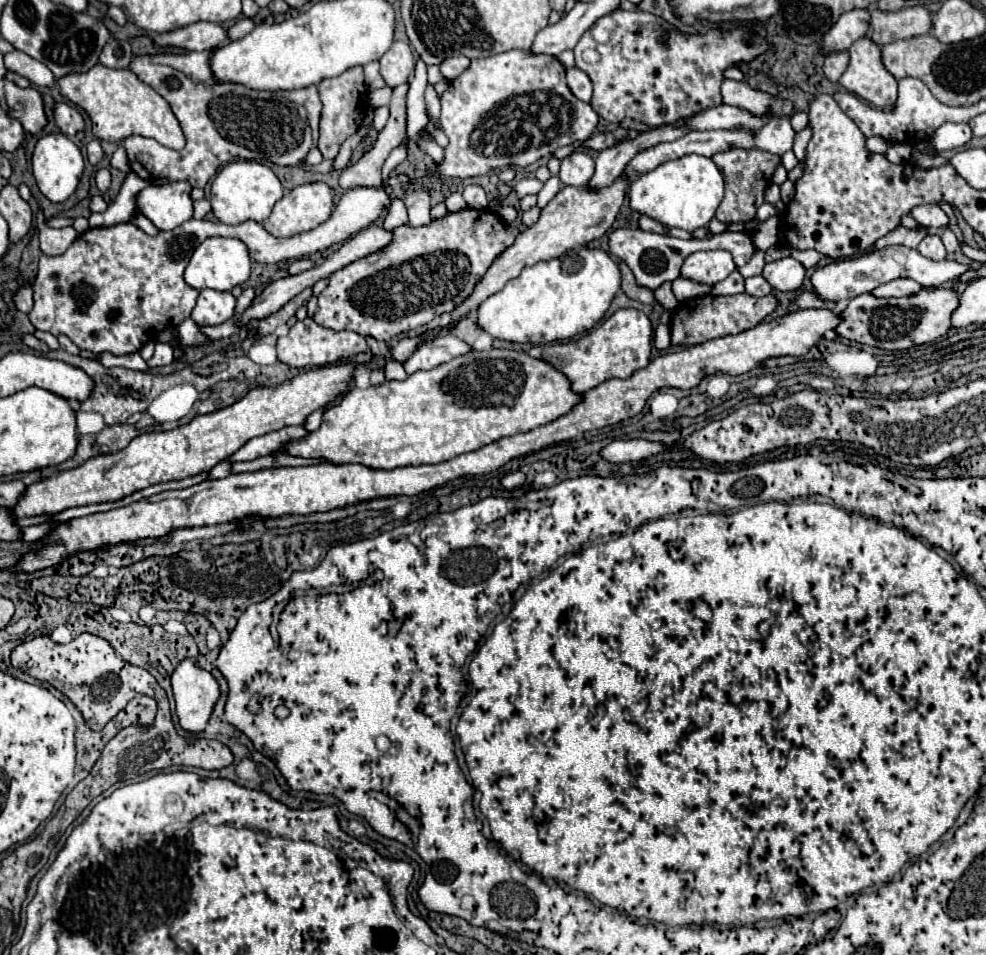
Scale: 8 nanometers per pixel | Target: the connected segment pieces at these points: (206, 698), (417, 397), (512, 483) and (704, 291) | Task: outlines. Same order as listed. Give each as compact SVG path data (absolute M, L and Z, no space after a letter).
M184 659L172 673L172 689L180 725L192 733L204 731L220 697L218 681L192 659Z
M490 349L490 351L472 351L468 355L462 355L458 359L452 359L448 363L442 363L434 369L428 371L416 371L414 375L410 375L406 381L386 381L384 385L378 387L368 387L368 389L350 389L344 399L342 405L338 407L330 407L324 413L324 423L320 425L318 431L310 433L308 437L300 439L300 441L292 441L288 443L282 451L290 453L290 455L300 455L300 457L324 457L330 463L366 463L366 467L378 467L378 469L394 469L394 467L406 467L406 465L418 465L418 463L442 463L446 459L452 459L456 455L468 453L468 451L476 451L488 443L494 443L502 437L510 437L516 433L526 433L530 429L536 429L540 425L546 425L550 421L556 421L558 417L566 415L574 405L580 403L580 393L572 391L572 383L568 381L568 377L558 371L556 367L552 367L550 363L542 361L542 359L532 359L530 355L526 355L524 351L510 351L510 349Z
M514 471L514 473L508 473L508 475L502 479L502 485L504 485L506 489L516 489L516 487L520 487L524 481L526 481L526 475L524 475L522 471Z
M674 279L672 281L672 293L676 295L678 301L686 301L686 299L694 299L694 297L702 297L702 295L710 295L710 285L702 285L702 283L694 283L690 279Z

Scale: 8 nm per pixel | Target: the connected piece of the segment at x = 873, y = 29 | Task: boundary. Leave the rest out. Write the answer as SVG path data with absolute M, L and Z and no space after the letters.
M906 7L906 11L896 13L882 13L872 9L870 15L872 21L866 37L880 47L898 39L910 39L932 31L932 15L926 7Z

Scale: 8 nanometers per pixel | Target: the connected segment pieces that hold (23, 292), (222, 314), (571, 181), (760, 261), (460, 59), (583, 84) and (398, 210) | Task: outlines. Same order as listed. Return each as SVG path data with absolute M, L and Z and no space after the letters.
M22 287L16 297L14 297L16 309L22 313L30 313L32 311L32 287Z
M202 289L192 309L190 319L202 327L206 325L222 325L234 315L236 297L232 293L220 293L214 289Z
M574 151L566 159L562 159L558 177L564 185L582 189L582 187L586 187L586 183L590 181L592 175L594 175L594 159L586 151Z
M757 250L746 265L737 268L740 274L744 278L761 275L765 265L764 255L763 251Z
M456 55L456 57L446 59L446 61L440 65L440 71L442 71L442 75L444 75L448 81L452 81L452 79L456 79L458 75L462 75L462 73L468 69L468 65L470 65L470 59L468 59L468 57Z
M572 67L572 69L566 71L566 77L568 77L568 87L572 89L572 93L578 99L582 99L582 101L588 103L590 97L592 97L592 81L588 79L588 75L584 71Z
M394 199L394 203L390 205L390 211L388 211L386 217L384 217L384 227L386 227L388 231L394 231L396 227L406 225L406 223L408 223L408 215L406 215L404 201L402 201L402 199Z

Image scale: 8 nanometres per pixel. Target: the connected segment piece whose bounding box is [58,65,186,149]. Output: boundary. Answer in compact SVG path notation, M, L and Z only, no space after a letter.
M94 65L88 73L66 75L58 79L58 89L74 105L82 107L92 119L92 133L104 141L124 141L130 135L156 139L164 147L182 149L186 137L178 119L174 117L168 101L160 97L150 85L142 83L130 69L110 69Z

